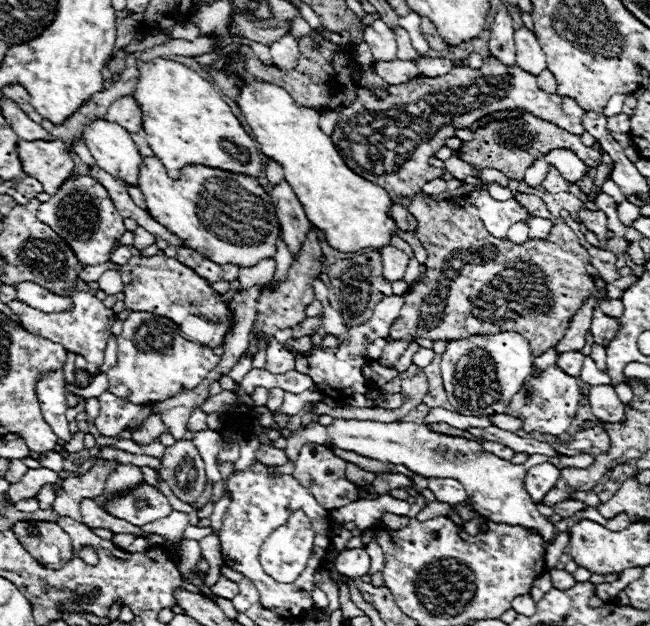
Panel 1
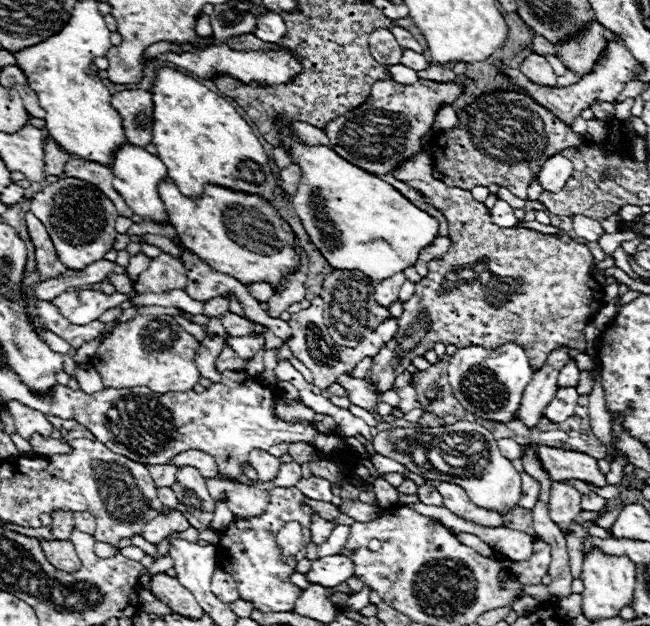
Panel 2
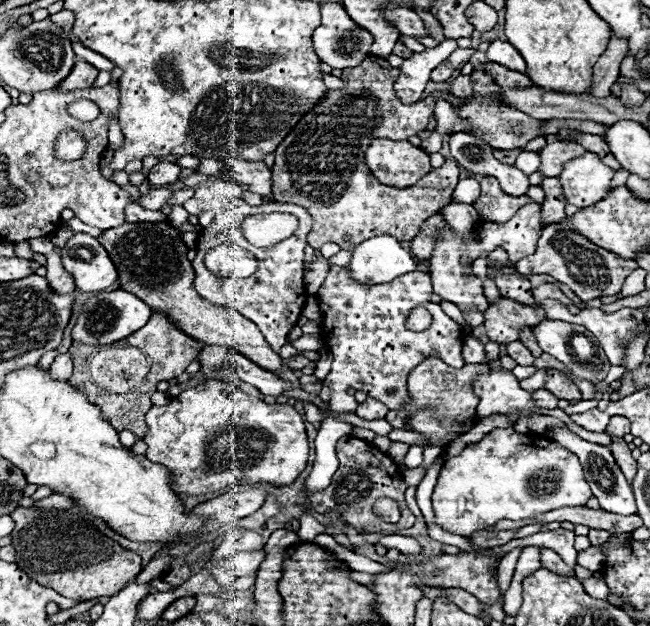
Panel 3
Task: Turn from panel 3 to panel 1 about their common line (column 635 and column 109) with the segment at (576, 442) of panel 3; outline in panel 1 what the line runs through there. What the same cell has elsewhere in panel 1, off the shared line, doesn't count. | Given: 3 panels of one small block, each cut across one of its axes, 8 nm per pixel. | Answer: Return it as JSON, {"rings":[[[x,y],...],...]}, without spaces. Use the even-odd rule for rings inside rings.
{"rings":[[[140,482],[136,488],[122,496],[114,496],[104,506],[104,510],[108,510],[116,518],[128,520],[134,526],[144,526],[172,512],[166,496],[146,482]]]}

